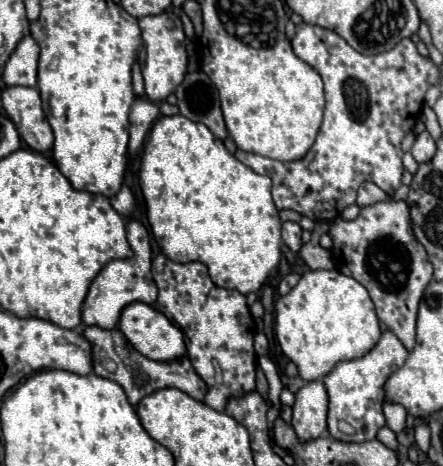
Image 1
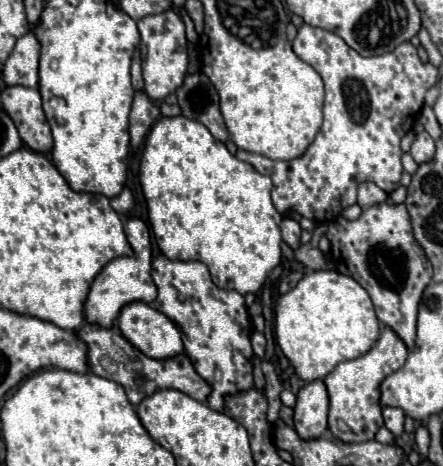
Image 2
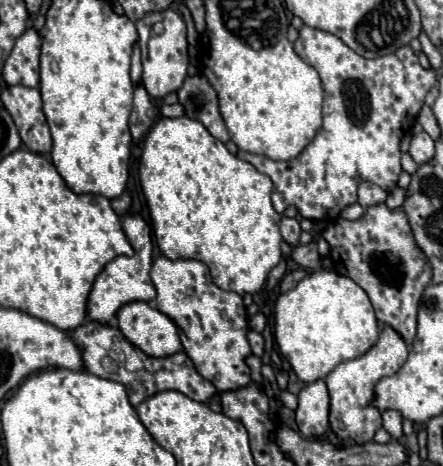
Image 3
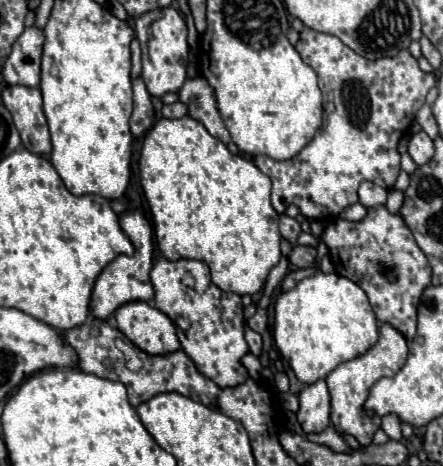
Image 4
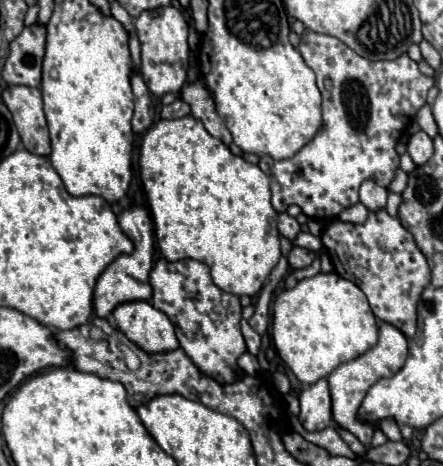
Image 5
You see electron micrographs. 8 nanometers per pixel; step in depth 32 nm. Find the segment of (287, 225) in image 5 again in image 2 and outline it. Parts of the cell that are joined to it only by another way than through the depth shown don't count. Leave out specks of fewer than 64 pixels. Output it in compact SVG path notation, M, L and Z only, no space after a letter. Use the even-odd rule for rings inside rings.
M292 218L282 220L282 238L292 250L296 250L300 246L300 232L302 232L302 228L296 220L292 220Z

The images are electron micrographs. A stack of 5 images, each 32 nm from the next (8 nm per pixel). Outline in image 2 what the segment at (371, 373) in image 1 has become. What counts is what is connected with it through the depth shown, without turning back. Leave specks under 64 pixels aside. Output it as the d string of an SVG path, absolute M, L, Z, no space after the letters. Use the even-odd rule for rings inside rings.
M386 328L380 334L380 340L376 342L376 346L370 352L366 352L360 358L340 362L324 378L324 384L326 384L328 396L330 396L328 426L330 426L330 432L336 440L342 440L342 442L374 440L374 434L384 424L382 406L380 406L380 390L378 388L380 388L380 384L386 376L390 376L392 372L396 372L398 368L404 366L406 356L408 356L408 348L404 346L404 342L390 328ZM338 420L344 420L352 428L352 436L344 436L344 432L338 430Z

